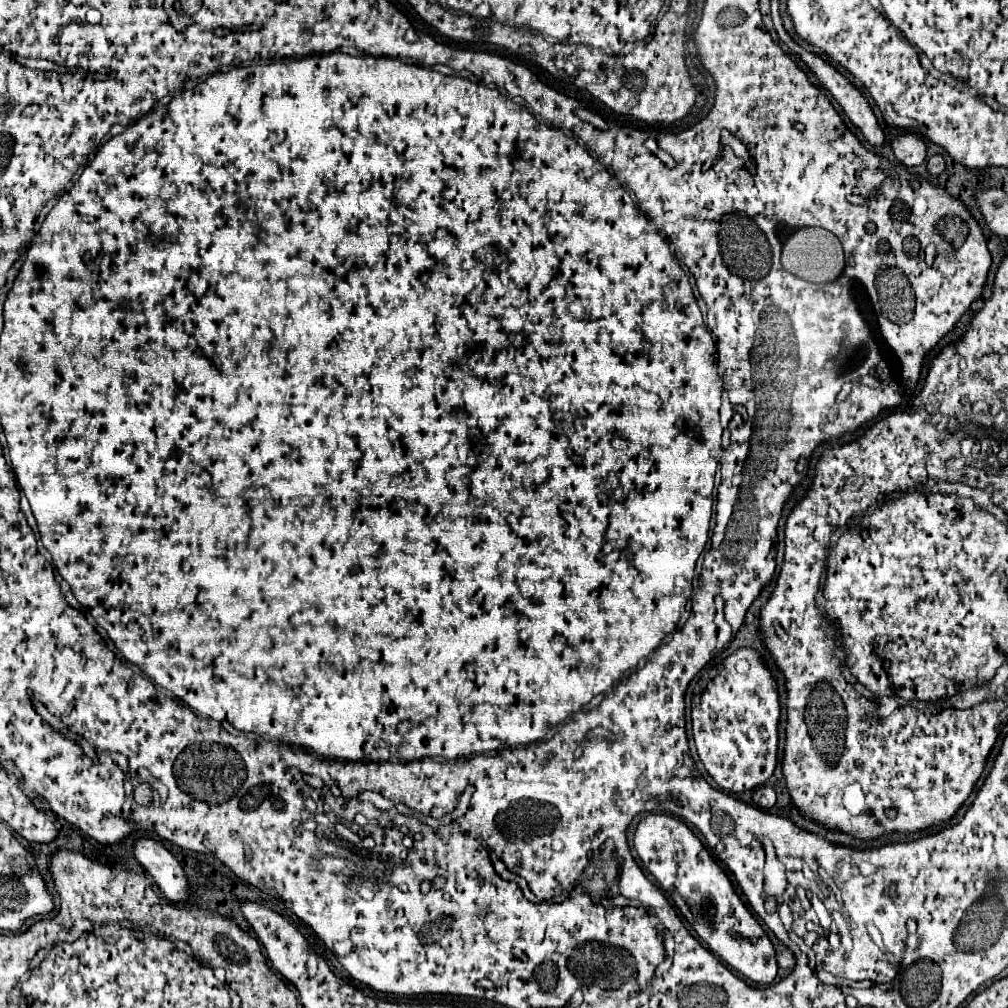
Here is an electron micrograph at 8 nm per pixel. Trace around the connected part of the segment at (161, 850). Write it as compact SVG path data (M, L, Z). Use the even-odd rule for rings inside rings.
M141 837L133 843L133 855L153 877L161 893L171 901L181 901L189 893L189 881L181 863L155 839Z

